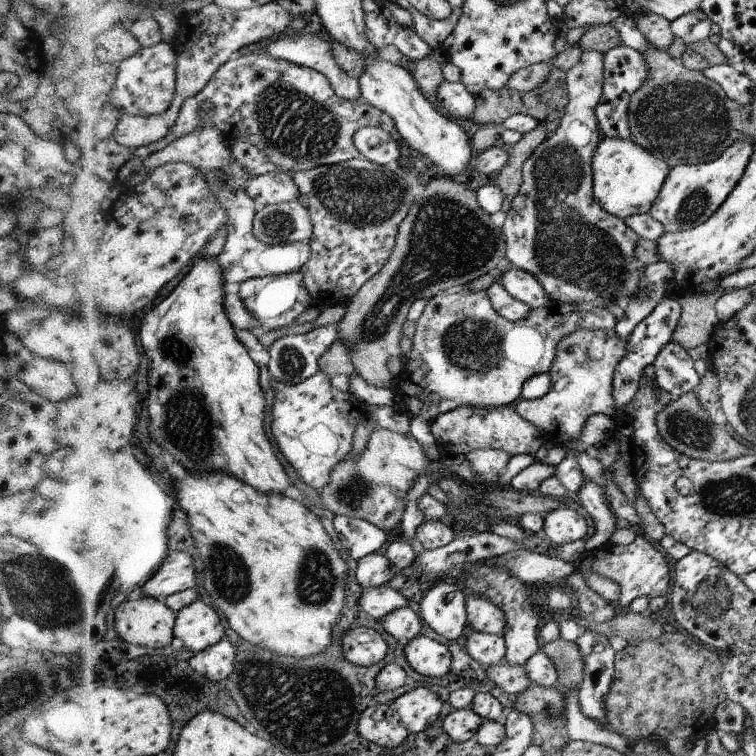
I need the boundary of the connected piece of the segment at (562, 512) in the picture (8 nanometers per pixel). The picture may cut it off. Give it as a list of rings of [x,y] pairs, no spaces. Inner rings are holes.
[[[567,506],[551,510],[543,520],[543,534],[555,545],[582,540],[588,532],[586,518]]]

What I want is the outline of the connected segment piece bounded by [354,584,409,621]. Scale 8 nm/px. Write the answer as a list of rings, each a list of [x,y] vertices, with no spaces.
[[[382,585],[376,588],[364,589],[357,600],[354,600],[357,609],[364,610],[367,616],[380,621],[393,610],[408,607],[409,600],[400,592]]]

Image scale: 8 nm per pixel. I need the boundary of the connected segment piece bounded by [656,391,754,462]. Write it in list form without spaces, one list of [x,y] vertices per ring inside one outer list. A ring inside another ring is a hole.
[[[696,391],[687,392],[666,406],[660,407],[656,422],[662,438],[672,448],[678,449],[684,456],[689,456],[691,459],[712,462],[731,461],[754,452],[750,447],[736,440],[724,425],[717,425],[711,416],[707,415]]]

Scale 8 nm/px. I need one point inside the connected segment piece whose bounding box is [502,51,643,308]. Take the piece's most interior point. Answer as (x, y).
(555, 229)

